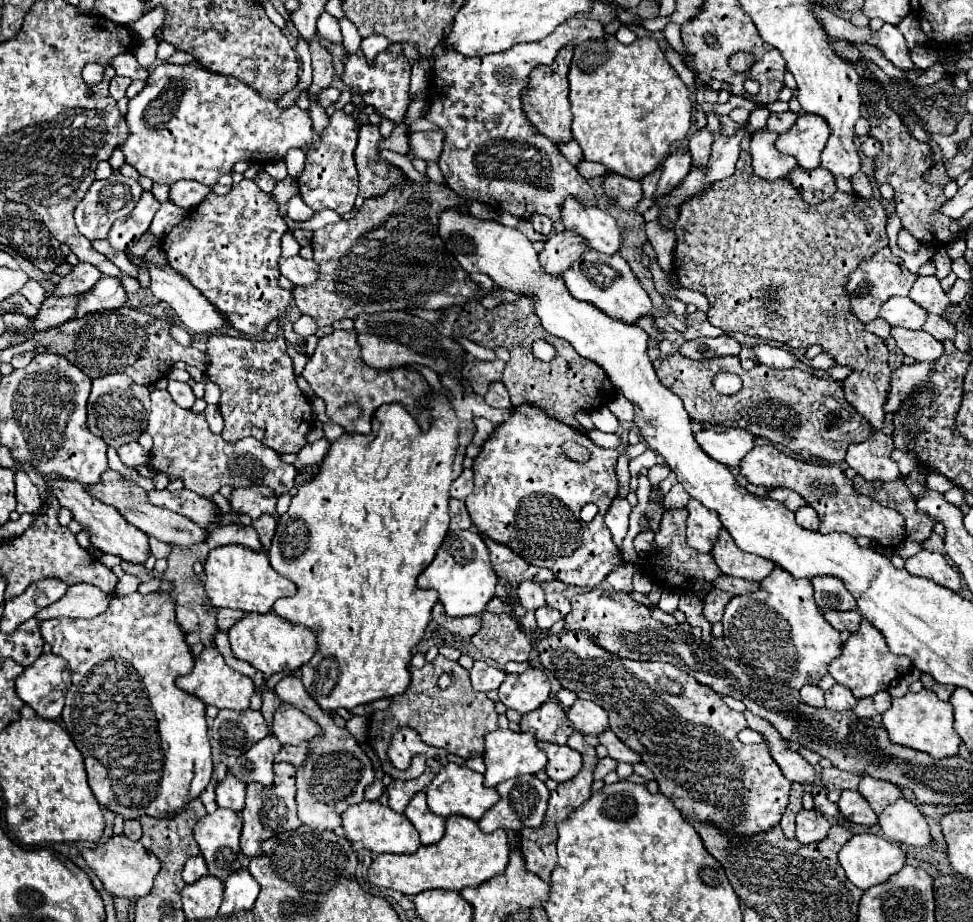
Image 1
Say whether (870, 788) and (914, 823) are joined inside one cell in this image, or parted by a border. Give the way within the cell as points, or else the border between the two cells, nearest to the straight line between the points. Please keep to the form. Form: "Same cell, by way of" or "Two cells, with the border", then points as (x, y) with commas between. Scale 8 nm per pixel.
Two cells, with the border (879, 816), (883, 813), (883, 810), (886, 809), (887, 806), (893, 805), (896, 801), (898, 801), (898, 799), (904, 798)

